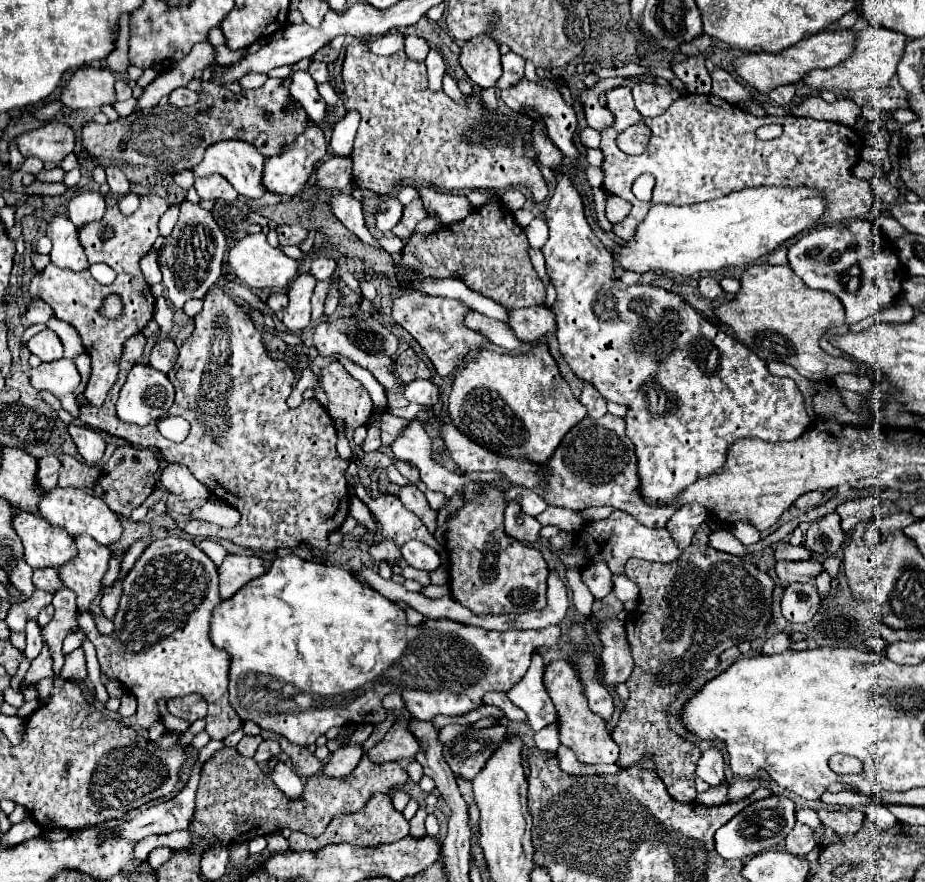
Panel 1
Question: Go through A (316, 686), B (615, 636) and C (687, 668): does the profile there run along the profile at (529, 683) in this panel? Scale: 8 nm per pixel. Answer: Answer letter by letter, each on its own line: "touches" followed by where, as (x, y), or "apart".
A: touches (524, 673)
B: apart
C: apart

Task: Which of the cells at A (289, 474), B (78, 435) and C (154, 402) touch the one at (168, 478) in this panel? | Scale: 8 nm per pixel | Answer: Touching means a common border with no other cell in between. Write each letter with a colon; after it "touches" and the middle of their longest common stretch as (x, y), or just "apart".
A: touches (193, 475)
B: apart
C: apart

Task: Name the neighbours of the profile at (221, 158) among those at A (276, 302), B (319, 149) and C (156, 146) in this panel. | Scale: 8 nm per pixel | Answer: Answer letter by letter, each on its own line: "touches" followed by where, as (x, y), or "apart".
A: apart
B: touches (263, 176)
C: touches (230, 139)

